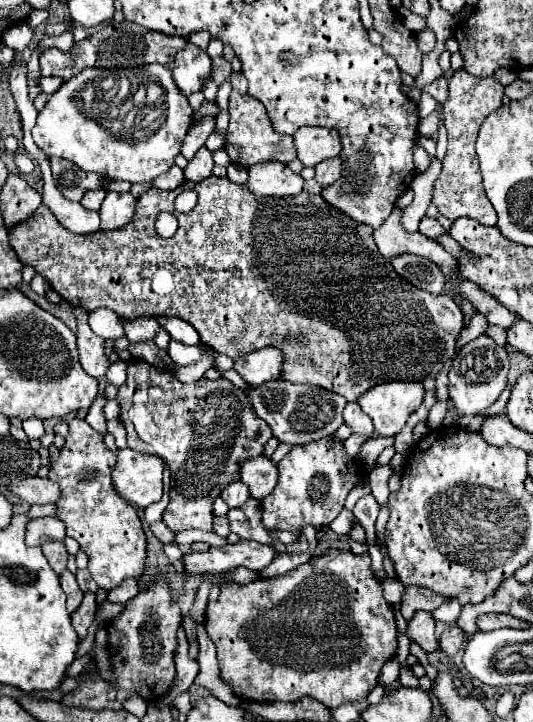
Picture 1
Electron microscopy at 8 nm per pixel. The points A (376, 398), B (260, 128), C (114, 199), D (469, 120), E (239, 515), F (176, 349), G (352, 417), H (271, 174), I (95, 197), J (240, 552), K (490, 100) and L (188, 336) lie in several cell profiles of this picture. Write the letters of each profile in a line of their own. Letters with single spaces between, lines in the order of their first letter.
A
B
C
D K
E
F
G
H
I
J
L

